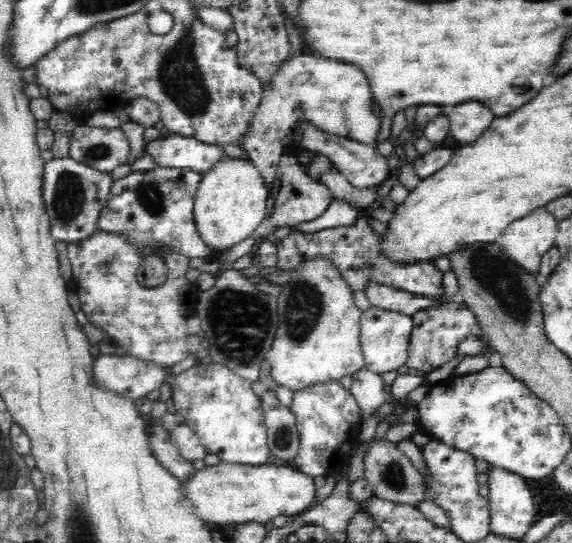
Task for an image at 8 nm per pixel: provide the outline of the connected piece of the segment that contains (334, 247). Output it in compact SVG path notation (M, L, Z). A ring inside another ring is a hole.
M358 215L355 224L349 226L323 229L316 233L302 233L292 230L288 236L275 244L277 247L276 266L288 271L306 258L312 258L316 254L324 254L324 256L330 256L338 264L338 270L344 279L347 279L352 294L356 291L365 291L369 282L376 282L378 285L388 285L399 291L412 293L415 297L426 297L432 300L442 297L442 291L444 291L443 273L433 263L396 264L385 261L379 257L380 238L381 235L374 231L370 222L360 215Z

